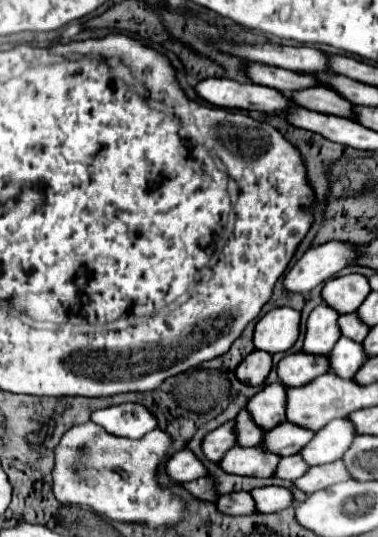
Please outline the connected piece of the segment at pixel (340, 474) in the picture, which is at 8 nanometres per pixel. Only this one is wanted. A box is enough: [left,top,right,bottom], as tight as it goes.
[295,460,351,494]

